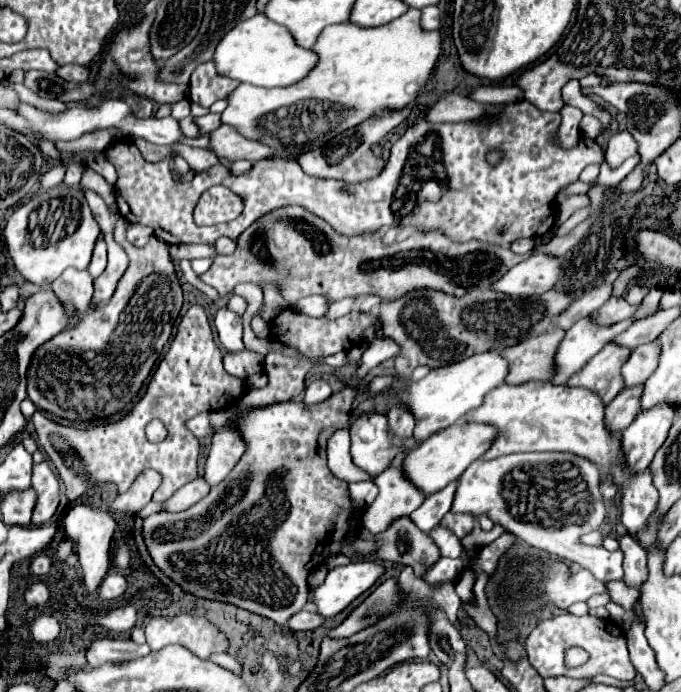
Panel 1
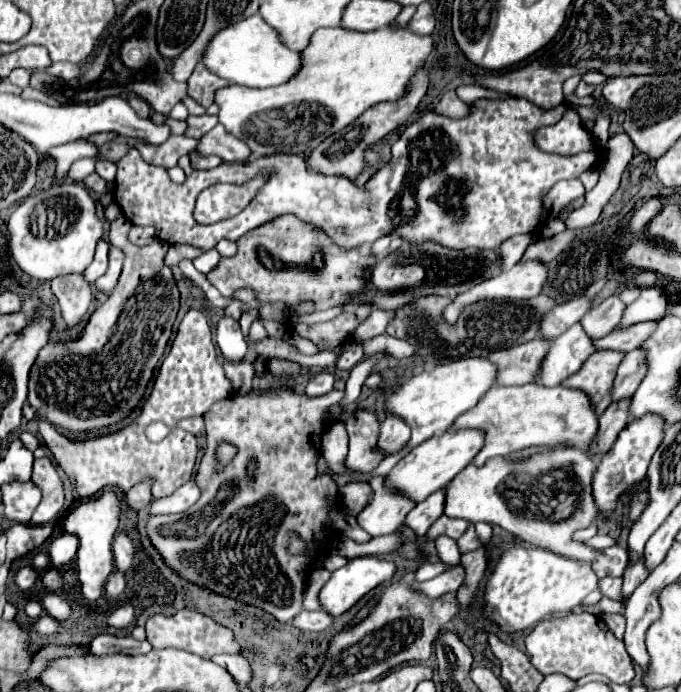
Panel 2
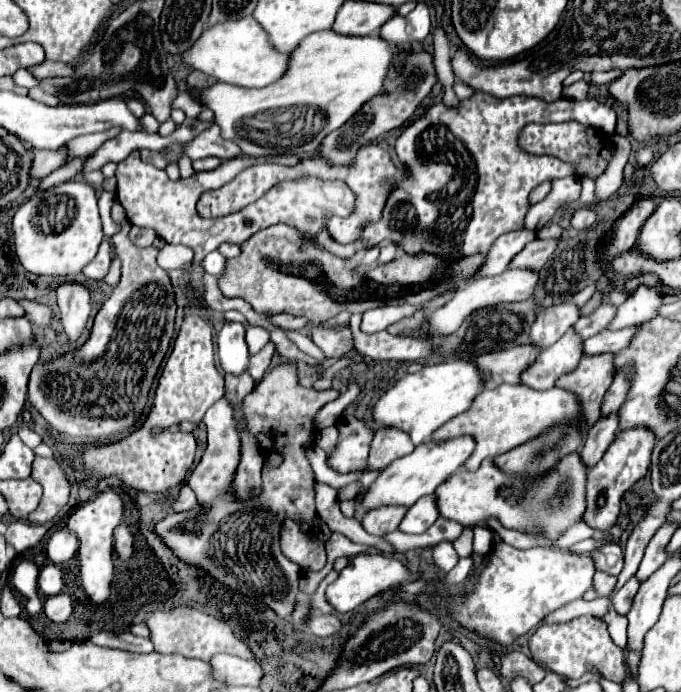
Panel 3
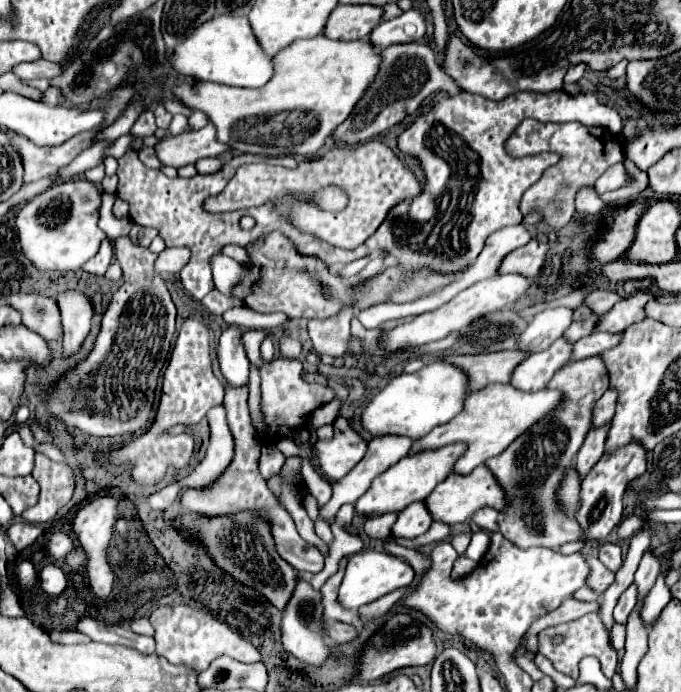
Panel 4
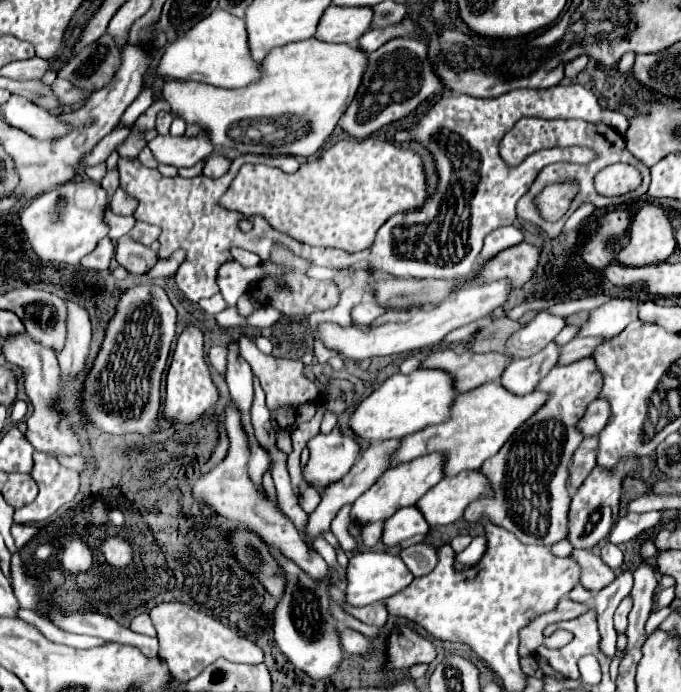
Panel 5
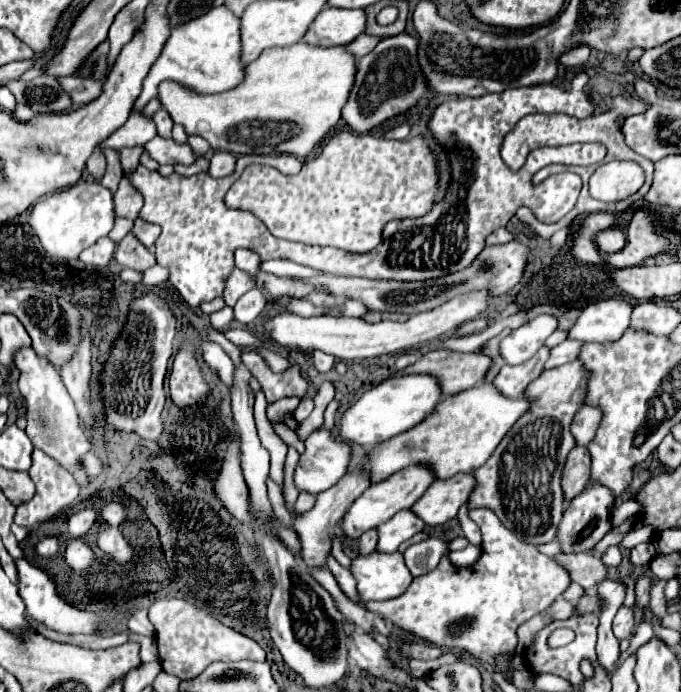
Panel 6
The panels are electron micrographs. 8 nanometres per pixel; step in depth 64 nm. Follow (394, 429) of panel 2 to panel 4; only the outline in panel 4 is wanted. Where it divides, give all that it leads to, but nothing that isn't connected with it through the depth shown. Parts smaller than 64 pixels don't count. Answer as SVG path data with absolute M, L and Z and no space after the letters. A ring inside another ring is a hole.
M374 436L374 438L368 442L368 452L366 452L366 456L360 460L360 464L358 464L348 476L344 476L342 480L338 480L338 482L332 484L334 494L332 494L330 502L320 510L320 516L322 516L326 522L330 522L342 504L346 504L346 502L356 502L356 500L370 488L372 480L374 480L378 474L382 474L386 468L390 468L392 464L396 464L400 458L408 456L410 450L412 450L412 440L408 440L406 436L404 436L404 438L402 438L402 436Z

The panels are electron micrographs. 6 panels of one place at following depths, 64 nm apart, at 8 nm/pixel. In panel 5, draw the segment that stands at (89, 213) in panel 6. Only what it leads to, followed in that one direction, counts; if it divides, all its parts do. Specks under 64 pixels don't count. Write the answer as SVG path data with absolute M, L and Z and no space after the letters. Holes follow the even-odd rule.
M70 180L46 194L36 196L20 214L20 226L26 234L26 242L42 262L78 266L80 260L96 248L96 244L108 234L104 226L104 208L108 194L100 184L92 180Z

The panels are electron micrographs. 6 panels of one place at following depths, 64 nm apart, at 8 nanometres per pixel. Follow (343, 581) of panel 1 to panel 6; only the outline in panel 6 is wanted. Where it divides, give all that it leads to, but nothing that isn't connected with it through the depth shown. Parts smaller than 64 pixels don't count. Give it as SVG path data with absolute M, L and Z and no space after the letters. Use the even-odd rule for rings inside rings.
M372 552L366 556L358 556L352 560L350 572L358 582L356 588L360 602L396 598L412 582L412 574L406 568L400 552Z

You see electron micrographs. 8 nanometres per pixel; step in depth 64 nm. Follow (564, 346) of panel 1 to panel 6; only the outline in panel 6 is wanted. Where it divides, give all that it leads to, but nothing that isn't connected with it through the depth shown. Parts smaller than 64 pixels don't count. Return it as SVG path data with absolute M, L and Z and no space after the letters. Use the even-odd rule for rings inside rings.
M544 346L536 352L536 356L532 356L524 364L516 364L516 366L504 364L494 378L494 386L508 398L522 398L528 384L542 374L544 360L548 360L548 352L550 348Z

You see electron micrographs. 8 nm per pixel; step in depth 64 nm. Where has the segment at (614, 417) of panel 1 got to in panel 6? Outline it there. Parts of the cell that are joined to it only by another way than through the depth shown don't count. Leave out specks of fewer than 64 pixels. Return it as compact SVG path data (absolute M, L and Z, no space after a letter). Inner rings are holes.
M576 446L568 454L568 462L566 462L564 474L562 474L562 488L564 488L566 500L572 500L574 496L580 494L580 490L584 490L584 486L590 478L590 466L592 466L592 460L588 456L586 446Z

